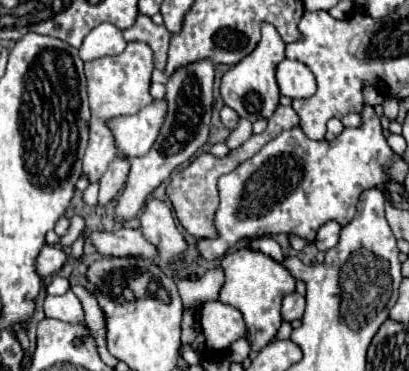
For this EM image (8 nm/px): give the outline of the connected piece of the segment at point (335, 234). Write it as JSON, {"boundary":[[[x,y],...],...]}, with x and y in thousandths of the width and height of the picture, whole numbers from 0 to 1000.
{"boundary":[[[800,598],[795,609],[780,615],[775,625],[775,642],[770,642],[770,663],[780,674],[804,674],[814,668],[824,652],[829,652],[829,625],[834,625],[834,609],[824,598]]]}

